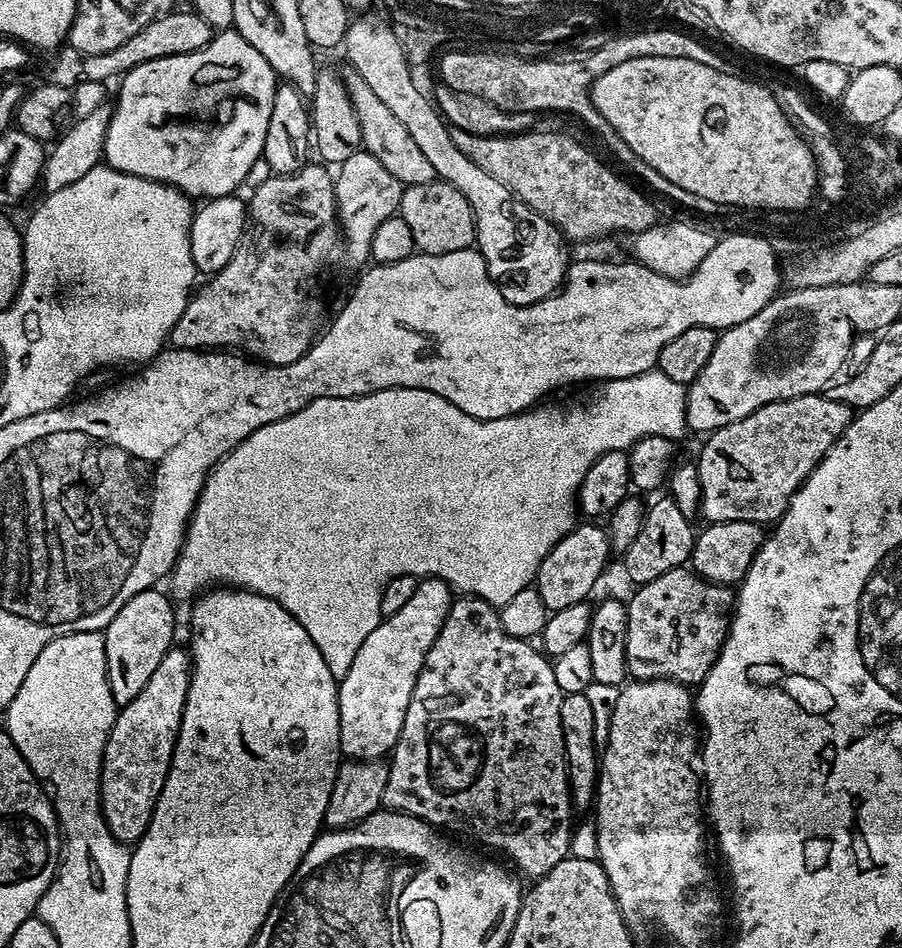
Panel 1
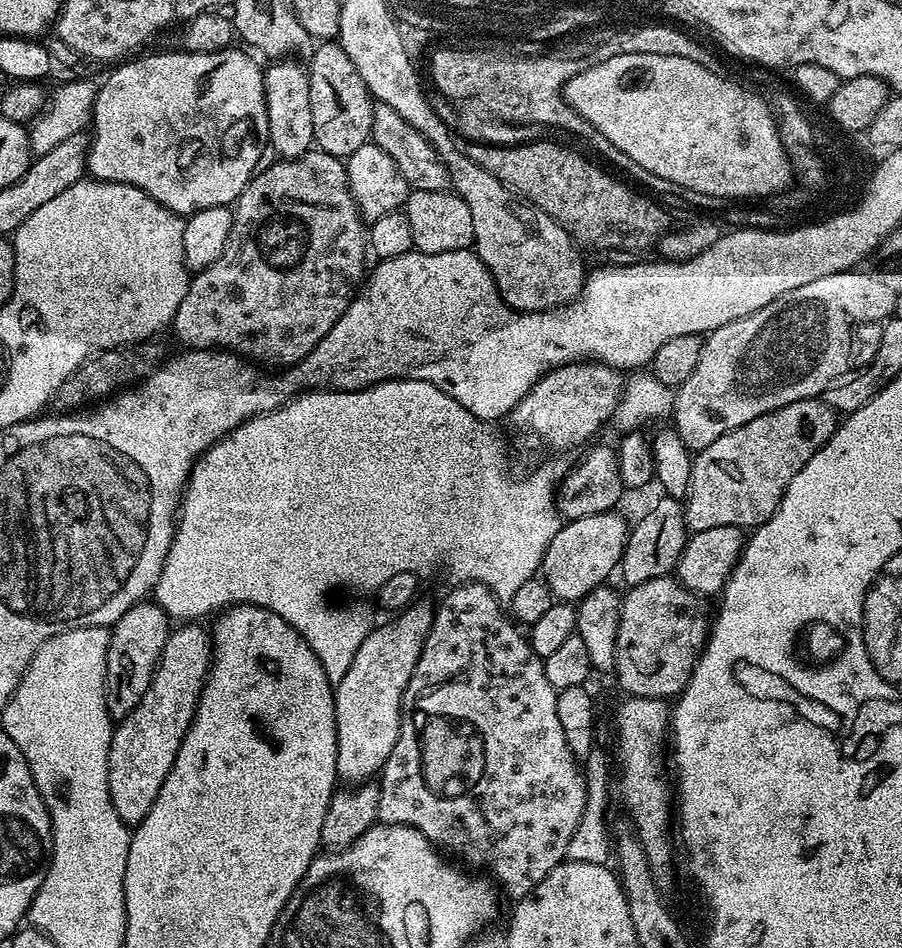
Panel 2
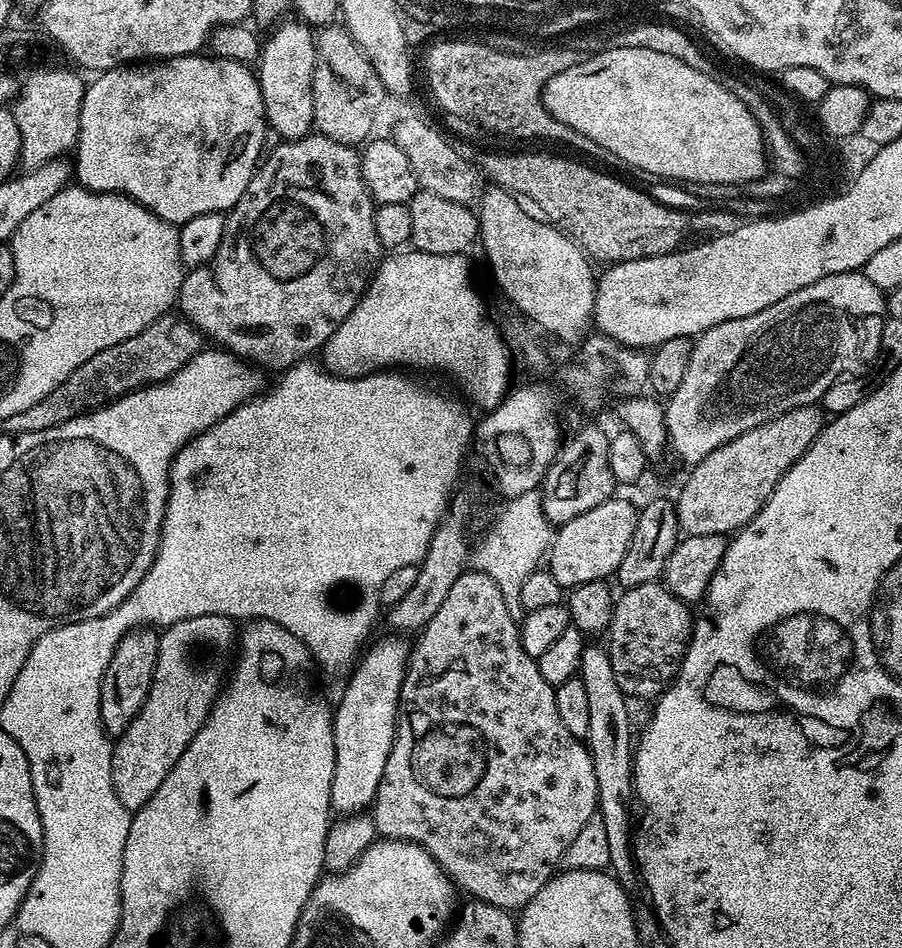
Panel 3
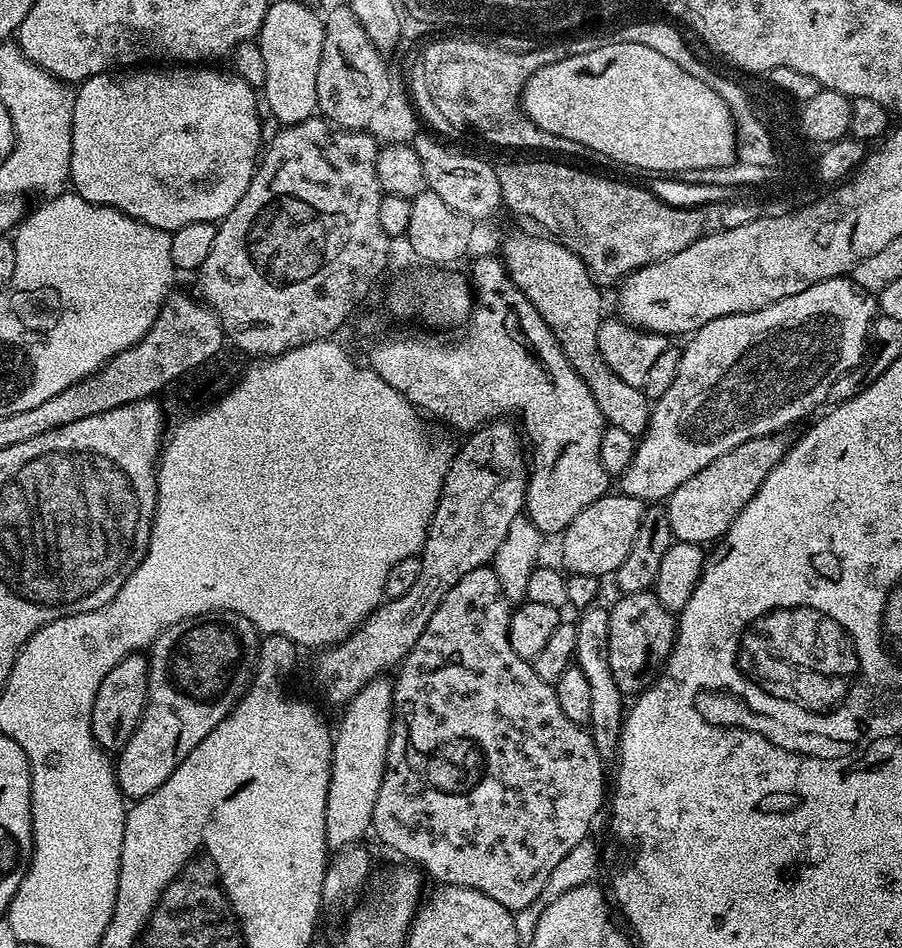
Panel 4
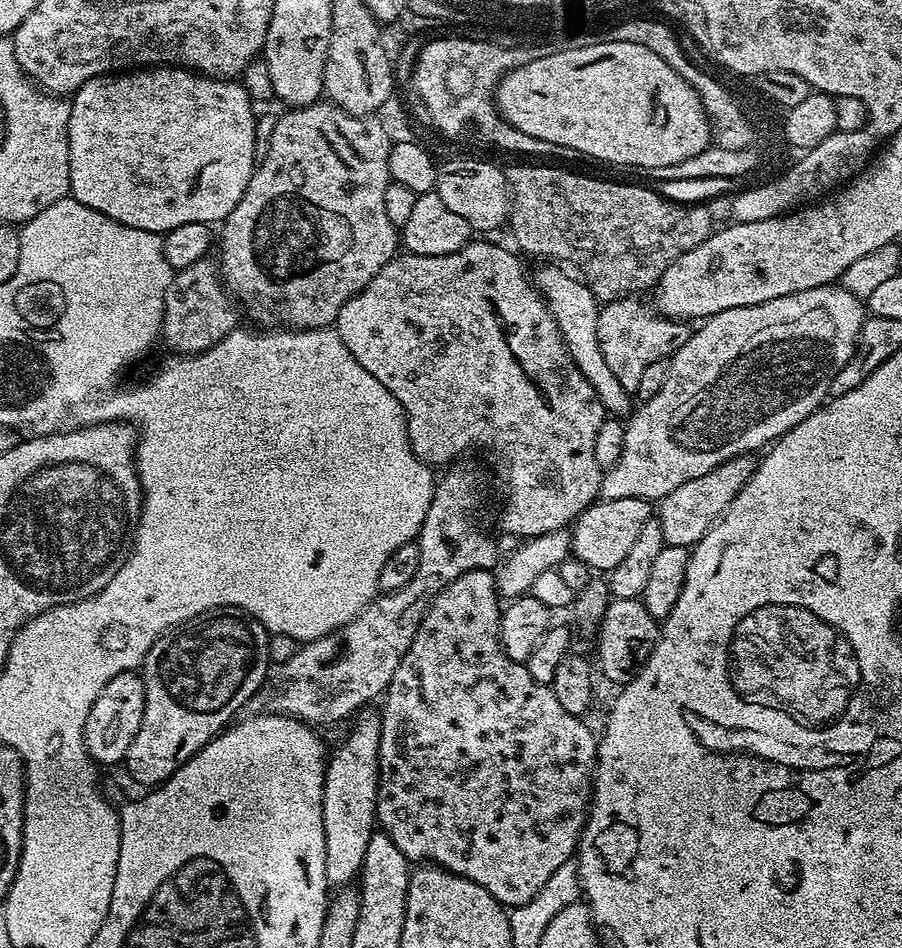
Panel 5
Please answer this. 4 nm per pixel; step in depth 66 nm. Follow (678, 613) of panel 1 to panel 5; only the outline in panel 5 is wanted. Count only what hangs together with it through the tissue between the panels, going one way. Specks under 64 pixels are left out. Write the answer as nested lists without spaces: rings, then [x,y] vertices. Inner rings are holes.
[[[643,599],[612,600],[594,637],[597,660],[595,663],[598,665],[599,675],[601,672],[610,683],[616,684],[615,686],[627,684],[640,665],[650,658],[658,637],[660,624],[646,610]]]

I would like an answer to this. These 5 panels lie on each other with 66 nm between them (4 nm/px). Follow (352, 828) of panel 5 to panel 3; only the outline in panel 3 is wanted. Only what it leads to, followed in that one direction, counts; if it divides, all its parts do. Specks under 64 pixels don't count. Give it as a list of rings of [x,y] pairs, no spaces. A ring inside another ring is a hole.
[[[394,636],[392,640],[382,641],[372,652],[365,651],[340,696],[340,705],[335,705],[332,725],[336,765],[332,783],[332,811],[341,817],[363,813],[375,800],[382,782],[382,770],[386,770],[386,758],[390,758],[396,737],[400,691],[404,685],[404,675],[408,673],[410,644],[404,640],[407,639]]]

